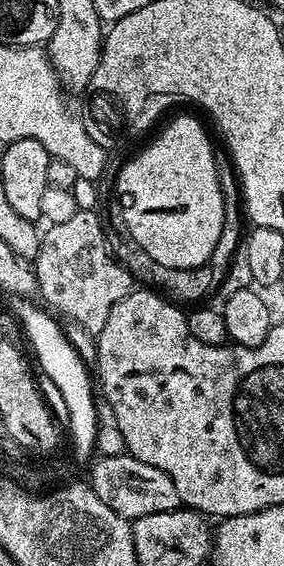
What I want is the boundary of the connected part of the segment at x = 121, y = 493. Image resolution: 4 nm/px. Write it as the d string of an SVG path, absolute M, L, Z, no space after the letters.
M120 453L121 455L105 455L102 459L92 460L93 468L87 476L93 491L115 513L119 513L127 520L138 519L151 513L176 511L182 506L179 493L175 493L175 481L163 473L163 469L155 469L155 465L147 465L139 461L134 455Z

